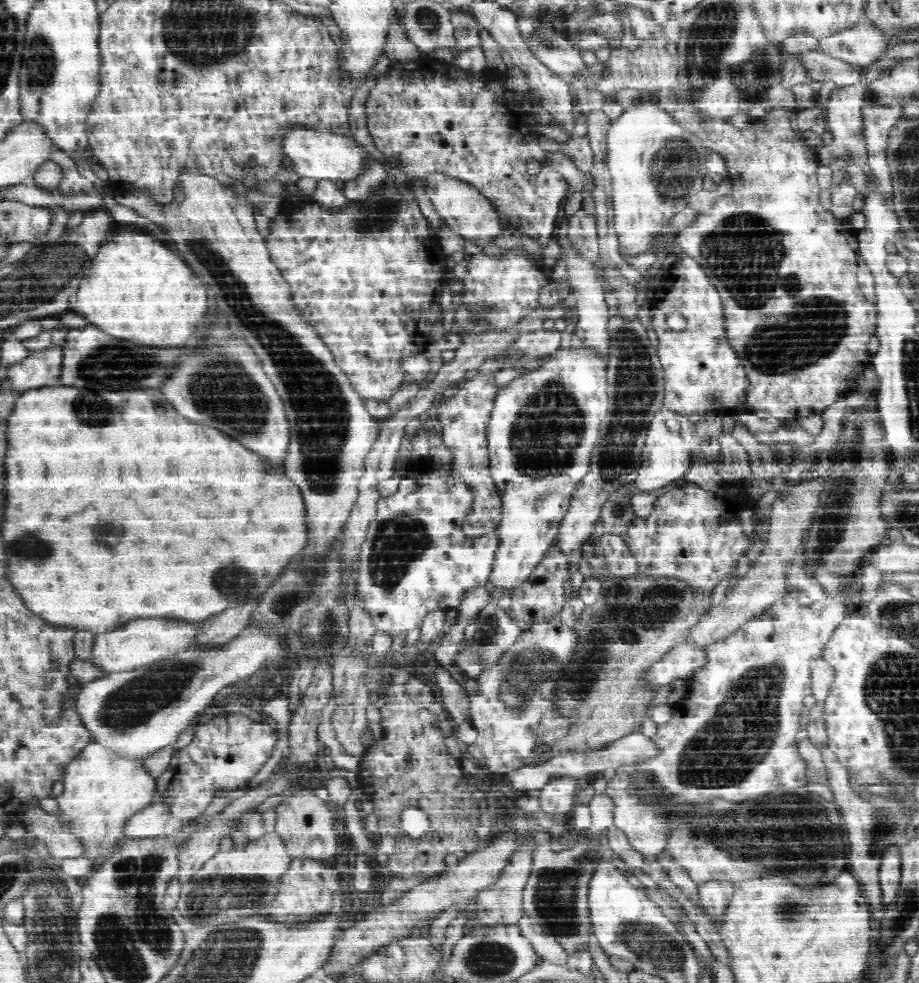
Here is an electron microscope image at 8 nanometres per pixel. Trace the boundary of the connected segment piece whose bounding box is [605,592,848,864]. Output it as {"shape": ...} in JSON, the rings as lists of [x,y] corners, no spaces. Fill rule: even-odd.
{"shape":[[[786,592],[764,614],[716,639],[714,644],[709,644],[709,662],[691,674],[697,682],[692,696],[680,704],[674,704],[676,712],[680,712],[682,716],[674,714],[670,722],[658,728],[656,738],[662,744],[664,752],[646,762],[616,770],[614,778],[607,782],[605,794],[613,804],[613,825],[624,830],[632,848],[644,858],[646,864],[654,864],[654,856],[663,852],[665,824],[662,824],[662,818],[656,818],[661,816],[660,810],[640,804],[636,794],[627,792],[627,786],[631,784],[627,776],[636,767],[642,766],[654,771],[658,783],[672,794],[674,802],[680,800],[680,803],[700,804],[700,800],[708,801],[718,796],[740,802],[762,796],[776,787],[810,786],[806,784],[806,778],[810,776],[806,760],[802,758],[796,743],[796,733],[804,724],[801,716],[803,698],[813,694],[809,662],[812,658],[821,656],[822,648],[826,646],[833,628],[848,614],[844,604],[846,602],[840,602],[838,598],[826,597],[812,602],[810,606],[804,606],[798,602],[796,593]]]}

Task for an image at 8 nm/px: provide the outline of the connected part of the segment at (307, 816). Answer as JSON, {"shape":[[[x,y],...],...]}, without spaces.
{"shape":[[[305,786],[300,790],[286,794],[275,806],[275,831],[285,848],[287,856],[308,857],[309,859],[328,859],[338,850],[338,834],[334,831],[336,824],[335,809],[318,797],[314,787]]]}

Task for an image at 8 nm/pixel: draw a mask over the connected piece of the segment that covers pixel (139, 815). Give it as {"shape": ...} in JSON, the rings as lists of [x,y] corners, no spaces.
{"shape":[[[168,801],[152,802],[140,812],[136,812],[136,816],[132,816],[132,824],[128,824],[128,836],[140,839],[160,838],[167,832],[164,830],[164,824],[166,824],[166,818],[170,816]]]}

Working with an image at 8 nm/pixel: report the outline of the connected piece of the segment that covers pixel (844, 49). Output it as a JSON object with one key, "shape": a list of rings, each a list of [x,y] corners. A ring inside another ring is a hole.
{"shape":[[[863,20],[856,24],[855,27],[840,29],[838,32],[824,35],[817,39],[817,50],[849,64],[854,68],[864,68],[873,61],[878,60],[884,50],[890,48],[890,42],[885,42],[881,37],[881,34],[869,24],[869,22]]]}

